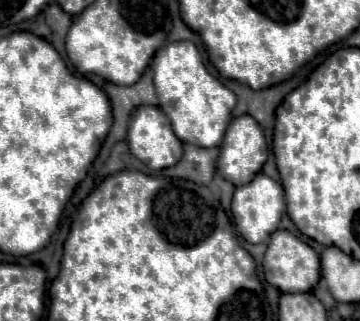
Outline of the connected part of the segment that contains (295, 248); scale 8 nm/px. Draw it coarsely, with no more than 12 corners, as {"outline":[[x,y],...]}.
{"outline":[[288,230],[270,236],[266,282],[310,292],[318,254]]}

